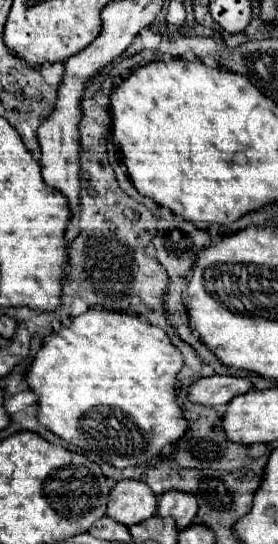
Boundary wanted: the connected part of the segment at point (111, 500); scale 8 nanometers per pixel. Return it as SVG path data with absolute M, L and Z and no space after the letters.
M118 481L108 497L106 515L122 525L140 523L156 513L156 497L142 481Z

